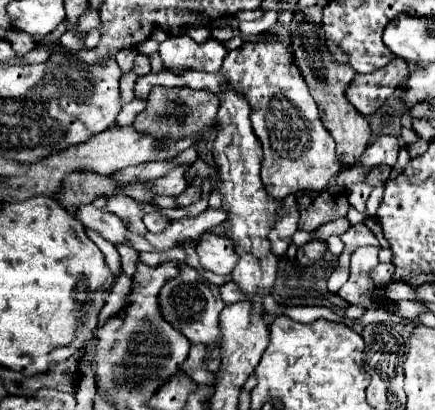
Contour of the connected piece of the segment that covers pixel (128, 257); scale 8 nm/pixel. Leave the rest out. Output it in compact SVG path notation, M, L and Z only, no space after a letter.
M118 245L118 253L120 253L120 261L122 261L122 269L128 277L132 277L132 273L136 271L136 261L138 261L138 251L132 249L130 245Z

